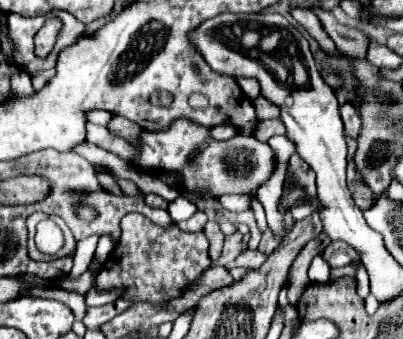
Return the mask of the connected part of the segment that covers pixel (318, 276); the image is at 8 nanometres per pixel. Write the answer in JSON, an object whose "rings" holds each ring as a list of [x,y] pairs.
{"rings":[[[315,256],[311,266],[309,266],[309,280],[313,284],[327,284],[329,280],[329,264],[321,258],[321,256]]]}

